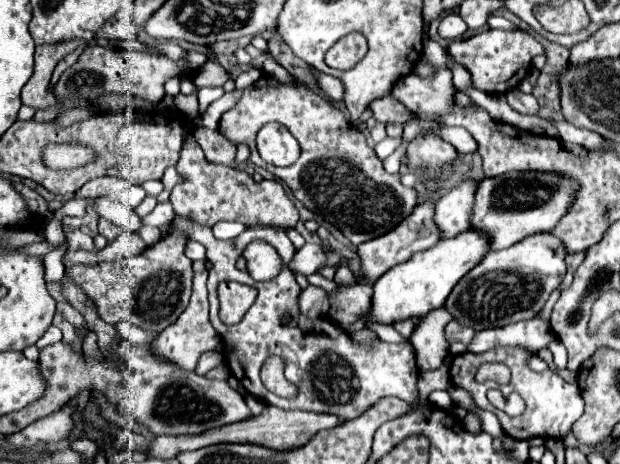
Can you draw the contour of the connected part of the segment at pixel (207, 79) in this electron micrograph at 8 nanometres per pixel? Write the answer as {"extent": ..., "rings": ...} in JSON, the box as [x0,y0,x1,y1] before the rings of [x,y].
{"extent":[194,62,228,87],"rings":[[[208,62],[208,64],[204,64],[202,72],[196,76],[194,82],[196,82],[196,86],[222,87],[226,80],[228,80],[228,72],[220,64]]]}

